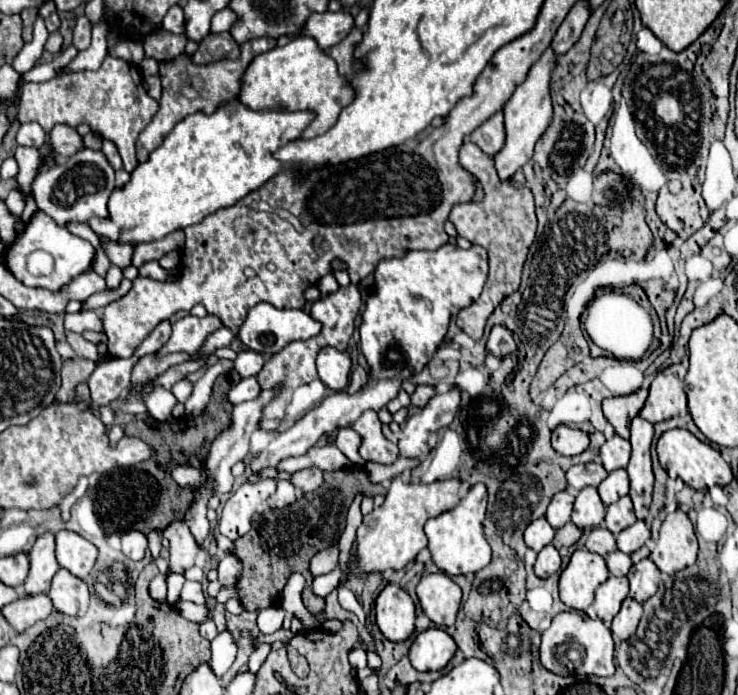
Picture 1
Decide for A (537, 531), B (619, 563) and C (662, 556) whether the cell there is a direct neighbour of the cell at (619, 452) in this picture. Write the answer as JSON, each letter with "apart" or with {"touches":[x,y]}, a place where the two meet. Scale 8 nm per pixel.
{"A":"apart","B":"apart","C":"apart"}

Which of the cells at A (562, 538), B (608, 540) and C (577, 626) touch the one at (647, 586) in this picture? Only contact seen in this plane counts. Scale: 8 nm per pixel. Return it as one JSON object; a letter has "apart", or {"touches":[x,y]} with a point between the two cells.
{"A":"apart","B":"apart","C":"apart"}

